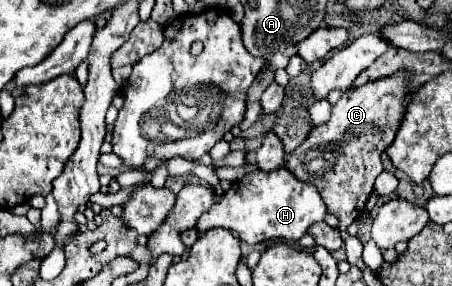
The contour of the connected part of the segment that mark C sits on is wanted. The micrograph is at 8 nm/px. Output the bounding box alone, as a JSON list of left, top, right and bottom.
[286,70,410,232]

